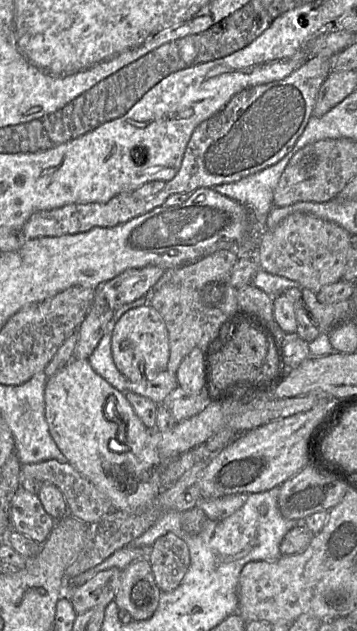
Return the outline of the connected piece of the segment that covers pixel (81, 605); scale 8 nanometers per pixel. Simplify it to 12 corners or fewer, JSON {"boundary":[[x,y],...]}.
{"boundary":[[122,570],[99,572],[83,585],[64,584],[77,615],[115,600]]}

